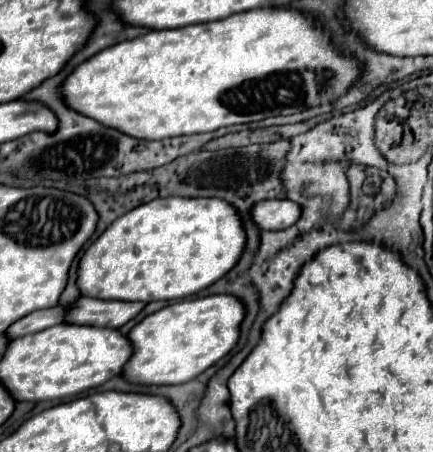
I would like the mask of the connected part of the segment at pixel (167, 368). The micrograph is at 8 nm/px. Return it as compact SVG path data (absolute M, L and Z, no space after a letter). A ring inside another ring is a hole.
M210 295L176 301L136 323L130 329L134 359L126 363L122 377L136 385L180 385L198 377L214 365L238 341L238 327L244 319L244 305L232 295Z

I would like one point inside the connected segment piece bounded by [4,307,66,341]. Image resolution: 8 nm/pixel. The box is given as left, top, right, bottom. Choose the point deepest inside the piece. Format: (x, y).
(39, 320)

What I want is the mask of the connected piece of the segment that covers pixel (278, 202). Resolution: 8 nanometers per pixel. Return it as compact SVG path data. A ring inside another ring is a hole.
M268 199L262 203L254 203L254 211L250 215L262 231L278 231L298 221L300 207L288 199Z

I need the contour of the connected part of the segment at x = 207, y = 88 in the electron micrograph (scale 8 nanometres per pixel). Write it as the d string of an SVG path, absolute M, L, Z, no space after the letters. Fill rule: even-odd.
M252 9L244 13L230 15L222 21L212 21L212 23L202 23L202 25L188 25L182 29L162 29L162 31L148 31L136 39L116 43L112 47L106 47L104 51L92 55L84 63L80 63L60 85L60 97L70 107L72 111L78 111L80 115L90 115L90 119L98 119L98 123L106 123L106 127L118 127L118 131L126 131L126 135L134 135L136 139L166 139L166 137L176 137L176 135L192 135L192 133L206 133L214 131L218 127L226 125L236 125L236 123L248 123L248 121L260 121L266 117L276 117L276 115L292 115L308 107L324 105L348 91L348 87L360 77L360 63L352 57L346 57L338 53L326 31L316 27L314 19L294 11L294 9Z

